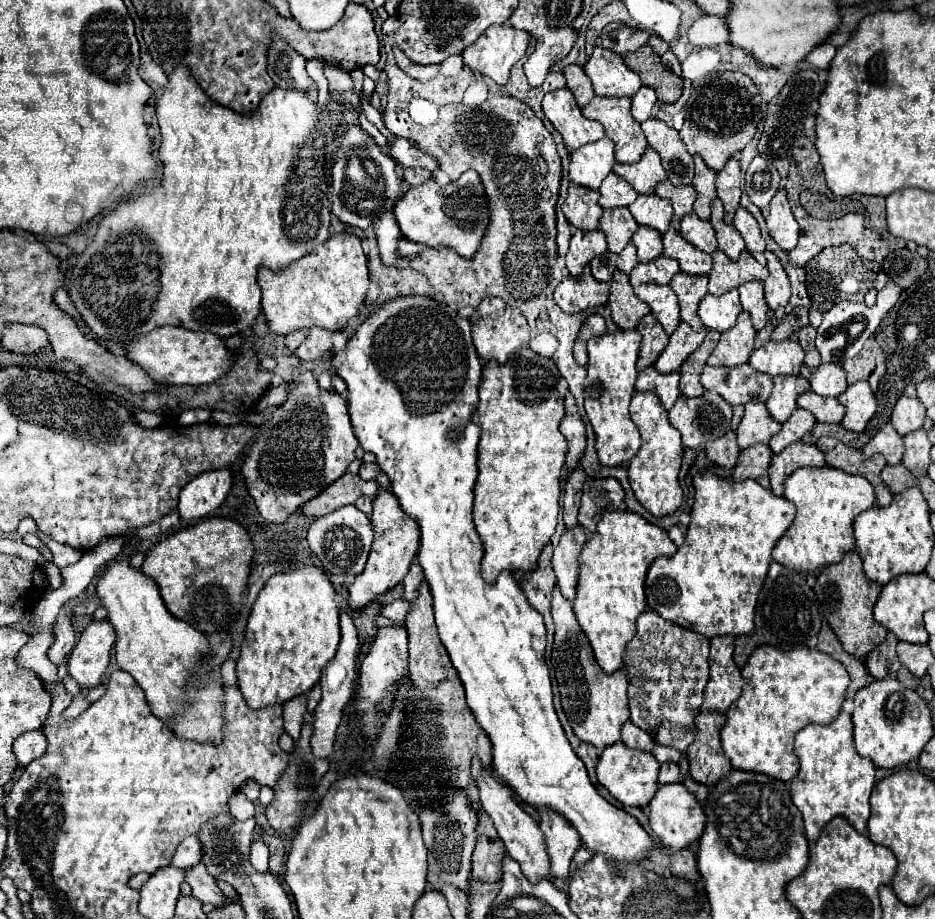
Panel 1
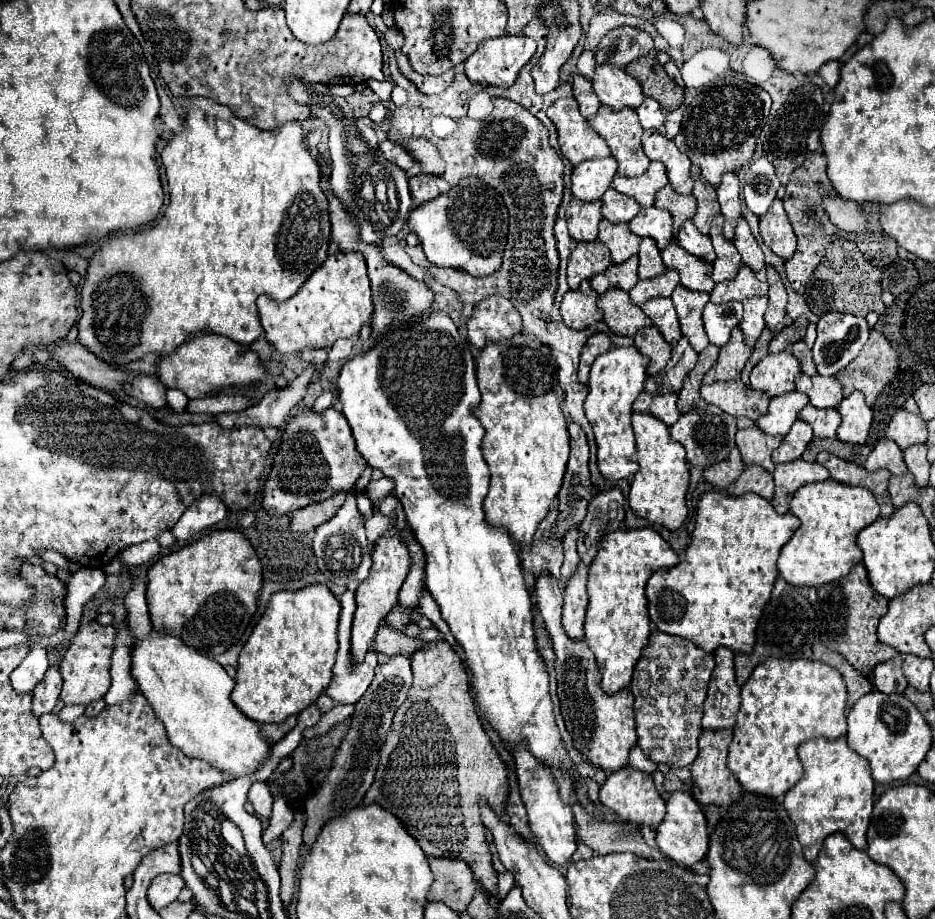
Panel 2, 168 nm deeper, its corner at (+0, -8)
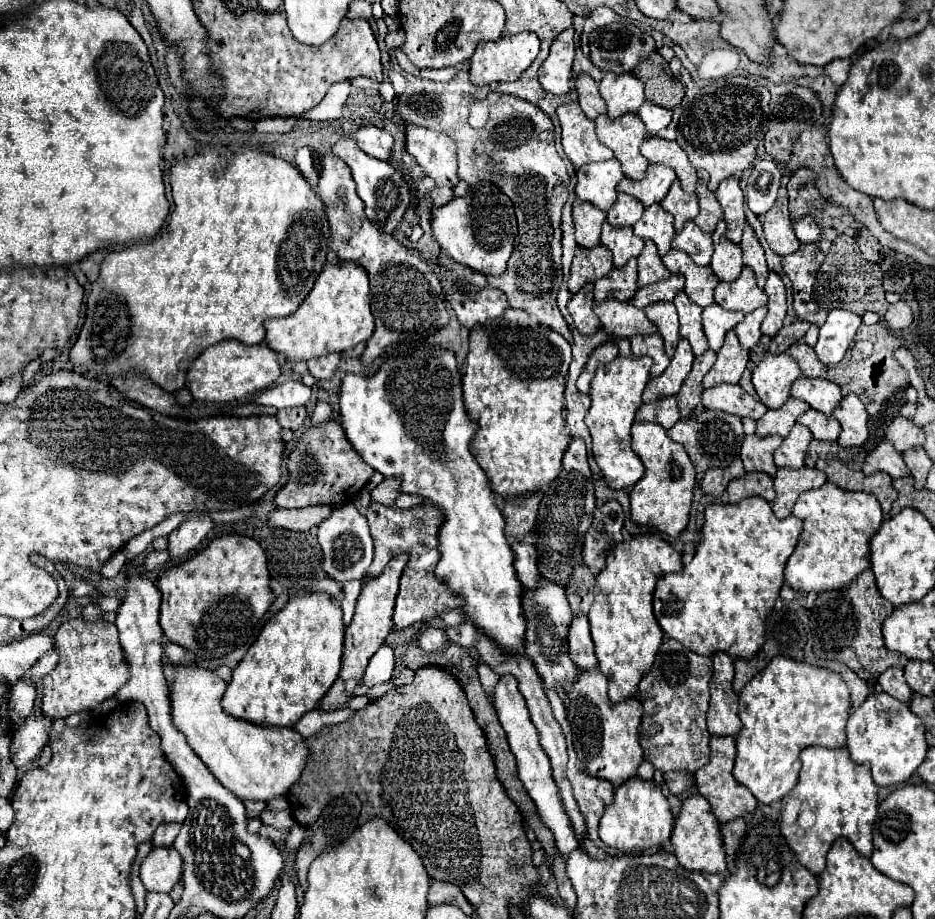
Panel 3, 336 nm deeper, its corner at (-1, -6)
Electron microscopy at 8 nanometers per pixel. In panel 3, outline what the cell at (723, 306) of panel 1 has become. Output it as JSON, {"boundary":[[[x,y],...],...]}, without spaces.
{"boundary":[[[712,303],[704,309],[702,325],[704,325],[704,333],[706,333],[706,339],[708,339],[708,345],[712,351],[718,351],[722,347],[726,331],[734,329],[742,317],[744,317],[742,311],[728,311],[716,303]]]}

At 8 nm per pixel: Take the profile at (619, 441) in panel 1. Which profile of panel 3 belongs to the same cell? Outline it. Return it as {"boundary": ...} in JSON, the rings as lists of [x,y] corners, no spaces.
{"boundary":[[[618,355],[612,363],[598,367],[592,379],[590,387],[592,407],[586,415],[586,425],[592,435],[594,459],[602,469],[606,483],[612,489],[628,489],[644,475],[644,465],[630,447],[630,427],[638,407],[642,405],[642,391],[650,381],[650,365],[652,365],[650,357]]]}

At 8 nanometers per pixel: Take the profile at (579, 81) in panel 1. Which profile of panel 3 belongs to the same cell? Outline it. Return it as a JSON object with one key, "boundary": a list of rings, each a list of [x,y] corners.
{"boundary":[[[590,75],[576,77],[576,91],[578,91],[578,103],[590,119],[596,119],[596,115],[606,111],[604,99],[598,93],[598,85]]]}

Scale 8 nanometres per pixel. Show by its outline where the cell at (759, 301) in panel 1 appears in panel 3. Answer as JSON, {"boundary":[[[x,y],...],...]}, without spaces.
{"boundary":[[[758,307],[756,311],[746,313],[746,317],[734,327],[734,329],[736,329],[736,335],[738,335],[738,339],[740,339],[740,345],[742,345],[744,349],[752,349],[752,347],[758,343],[758,339],[760,339],[760,335],[762,335],[760,325],[762,325],[766,313],[768,313],[766,307]]]}

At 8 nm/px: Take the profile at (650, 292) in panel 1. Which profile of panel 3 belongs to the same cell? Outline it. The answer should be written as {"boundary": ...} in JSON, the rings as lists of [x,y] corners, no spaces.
{"boundary":[[[658,301],[648,307],[644,307],[648,319],[658,327],[660,335],[664,337],[666,353],[672,357],[676,351],[676,345],[680,341],[680,329],[678,329],[678,315],[672,301]]]}

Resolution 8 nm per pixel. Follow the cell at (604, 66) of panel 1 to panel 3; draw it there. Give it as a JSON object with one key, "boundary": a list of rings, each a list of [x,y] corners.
{"boundary":[[[608,71],[600,81],[600,97],[606,101],[610,119],[636,113],[644,103],[644,85],[632,73]]]}

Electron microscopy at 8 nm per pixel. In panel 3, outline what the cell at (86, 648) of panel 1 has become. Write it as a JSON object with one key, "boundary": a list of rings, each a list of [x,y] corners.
{"boundary":[[[70,619],[60,625],[54,641],[60,649],[60,663],[42,681],[42,711],[50,719],[66,719],[78,711],[92,711],[126,683],[126,661],[122,659],[122,647],[118,647],[114,623]]]}

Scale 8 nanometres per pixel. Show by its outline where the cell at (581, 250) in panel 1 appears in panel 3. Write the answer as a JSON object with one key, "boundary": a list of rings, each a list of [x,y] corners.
{"boundary":[[[598,245],[594,249],[580,249],[570,269],[570,279],[568,279],[570,293],[580,291],[584,283],[594,283],[596,279],[608,275],[612,267],[614,263],[612,263],[612,255],[608,247]]]}

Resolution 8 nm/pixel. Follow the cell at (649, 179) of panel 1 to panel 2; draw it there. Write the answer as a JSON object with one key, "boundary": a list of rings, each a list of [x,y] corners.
{"boundary":[[[651,161],[647,173],[643,173],[639,177],[615,175],[611,187],[621,191],[623,195],[629,195],[631,199],[635,199],[641,207],[651,207],[655,203],[655,193],[659,189],[663,189],[667,183],[669,183],[669,179],[665,173],[665,165],[661,165],[659,161]]]}

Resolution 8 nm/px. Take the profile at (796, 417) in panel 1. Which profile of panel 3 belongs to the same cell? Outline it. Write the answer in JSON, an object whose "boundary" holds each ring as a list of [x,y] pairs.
{"boundary":[[[796,423],[792,427],[790,435],[784,437],[782,445],[774,453],[776,465],[778,467],[792,467],[792,469],[804,467],[804,455],[806,455],[806,449],[808,449],[810,441],[812,441],[810,429],[806,425]]]}

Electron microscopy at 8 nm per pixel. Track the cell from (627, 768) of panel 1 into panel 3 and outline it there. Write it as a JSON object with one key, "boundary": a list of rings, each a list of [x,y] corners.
{"boundary":[[[628,779],[620,787],[614,789],[614,801],[604,809],[604,815],[600,819],[600,839],[616,847],[618,851],[630,853],[630,851],[656,851],[670,839],[670,831],[674,825],[674,815],[670,811],[668,799],[662,795],[662,787],[654,781],[644,779]]]}

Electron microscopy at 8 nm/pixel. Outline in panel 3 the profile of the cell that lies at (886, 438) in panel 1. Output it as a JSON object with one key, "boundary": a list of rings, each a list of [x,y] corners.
{"boundary":[[[882,441],[868,457],[866,457],[866,463],[864,463],[864,469],[862,469],[866,475],[872,475],[872,473],[878,473],[878,471],[884,471],[888,475],[892,475],[892,479],[898,479],[898,477],[906,477],[910,475],[902,455],[894,449],[894,445],[890,441]]]}

